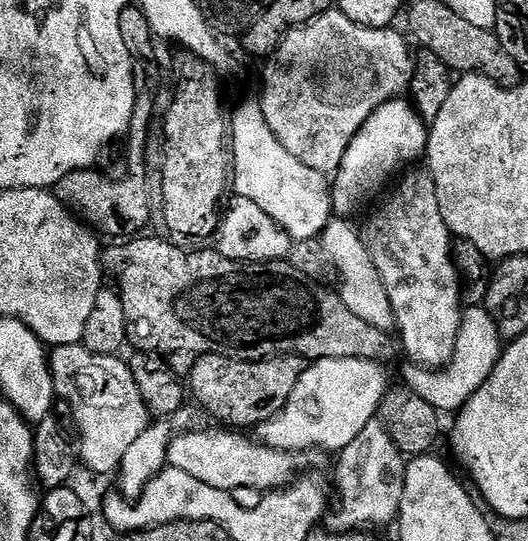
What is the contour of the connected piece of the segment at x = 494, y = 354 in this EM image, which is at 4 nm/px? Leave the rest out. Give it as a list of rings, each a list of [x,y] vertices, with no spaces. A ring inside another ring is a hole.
[[[470,306],[462,313],[460,334],[456,338],[456,350],[450,363],[441,370],[431,370],[421,366],[410,366],[406,372],[405,387],[411,388],[424,402],[428,402],[439,413],[457,413],[488,382],[492,370],[502,359],[504,341],[498,332],[496,322],[490,311],[484,306]]]

